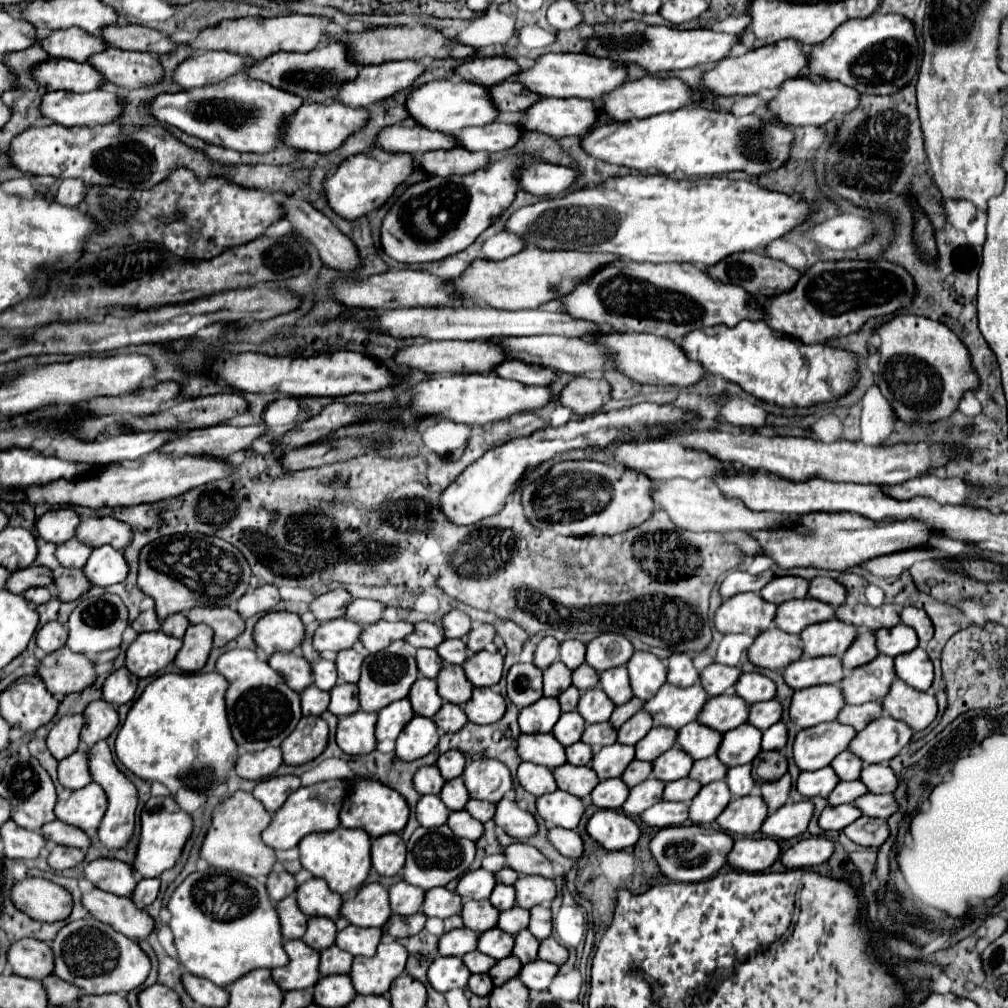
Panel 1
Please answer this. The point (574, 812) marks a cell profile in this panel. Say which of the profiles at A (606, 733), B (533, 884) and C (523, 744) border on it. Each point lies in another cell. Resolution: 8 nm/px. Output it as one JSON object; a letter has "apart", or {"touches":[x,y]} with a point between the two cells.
{"A":"apart","B":"apart","C":"apart"}

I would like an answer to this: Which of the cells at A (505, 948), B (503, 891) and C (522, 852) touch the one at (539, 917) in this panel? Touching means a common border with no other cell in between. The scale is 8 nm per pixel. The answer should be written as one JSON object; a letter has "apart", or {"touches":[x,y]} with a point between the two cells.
{"A":"apart","B":"apart","C":"apart"}

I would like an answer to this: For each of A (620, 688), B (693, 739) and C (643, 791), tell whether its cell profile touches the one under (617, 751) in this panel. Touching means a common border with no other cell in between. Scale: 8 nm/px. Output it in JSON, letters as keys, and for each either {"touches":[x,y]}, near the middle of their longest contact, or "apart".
{"A":"apart","B":"apart","C":"apart"}

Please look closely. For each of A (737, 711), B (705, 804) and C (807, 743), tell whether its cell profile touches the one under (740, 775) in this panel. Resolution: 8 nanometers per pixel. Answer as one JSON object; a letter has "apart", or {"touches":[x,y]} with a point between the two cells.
{"A":"apart","B":{"touches":[729,788]},"C":"apart"}

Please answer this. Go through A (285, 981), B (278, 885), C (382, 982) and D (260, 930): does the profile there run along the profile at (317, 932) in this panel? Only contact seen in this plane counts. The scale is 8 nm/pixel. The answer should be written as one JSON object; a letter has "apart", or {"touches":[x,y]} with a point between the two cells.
{"A":{"touches":[310,946]},"B":"apart","C":"apart","D":"apart"}

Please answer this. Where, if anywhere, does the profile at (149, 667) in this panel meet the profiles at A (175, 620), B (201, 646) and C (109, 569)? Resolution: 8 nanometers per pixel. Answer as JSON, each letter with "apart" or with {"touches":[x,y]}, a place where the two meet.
{"A":{"touches":[169,635]},"B":{"touches":[178,649]},"C":"apart"}

